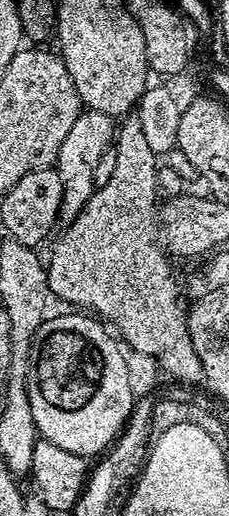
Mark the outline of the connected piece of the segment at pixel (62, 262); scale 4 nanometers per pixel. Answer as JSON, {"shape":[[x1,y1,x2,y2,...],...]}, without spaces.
{"shape":[[136,116,121,119,112,148,116,152,116,169,112,171,108,184,97,187,88,204,84,204,80,216,63,229,66,231,59,236,50,254,50,262,48,258,45,263,51,295,57,301,59,298,62,302,71,302,74,305,71,307,93,312,117,331,121,341,135,355,145,354,157,360,163,371,166,369,168,373,175,374,180,381,202,382,200,358,194,351,187,326,188,306,182,303,182,290,174,275,175,263,160,241,159,155,148,148,144,128,140,128,140,120]]}

